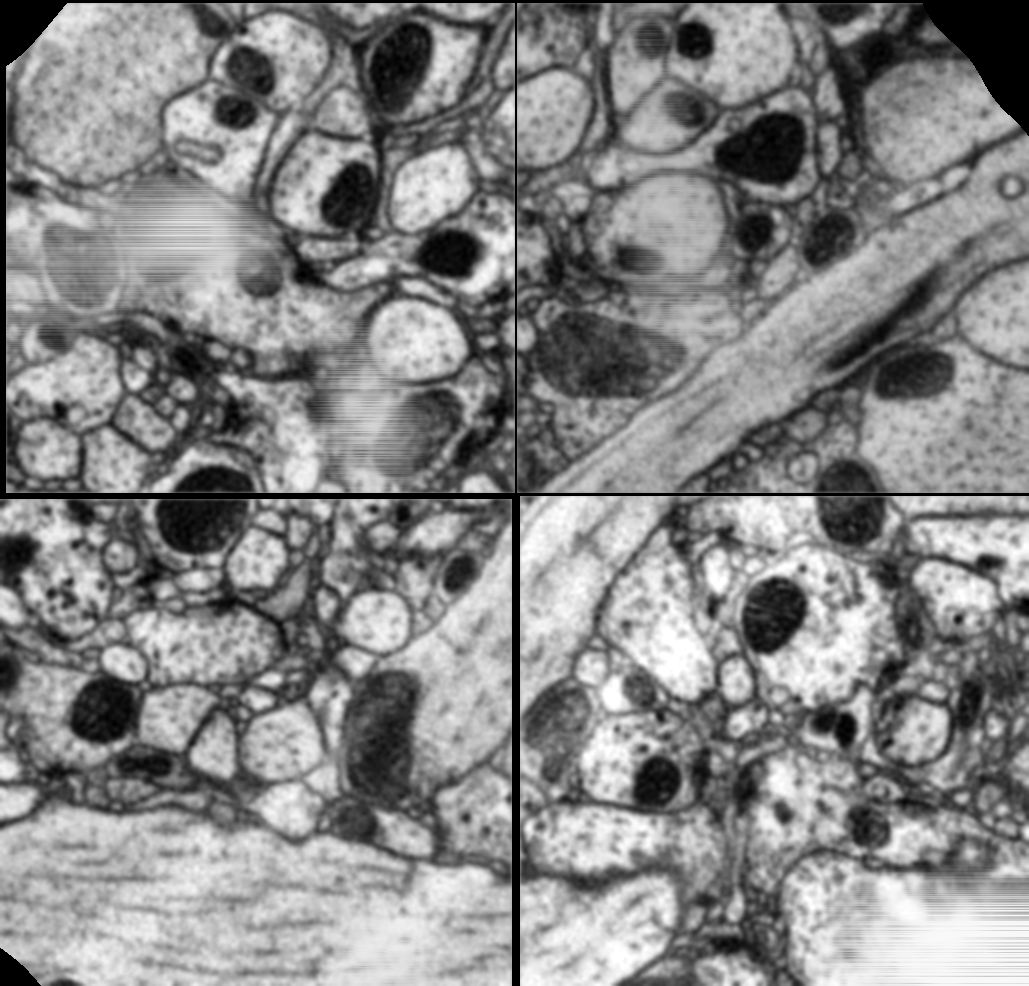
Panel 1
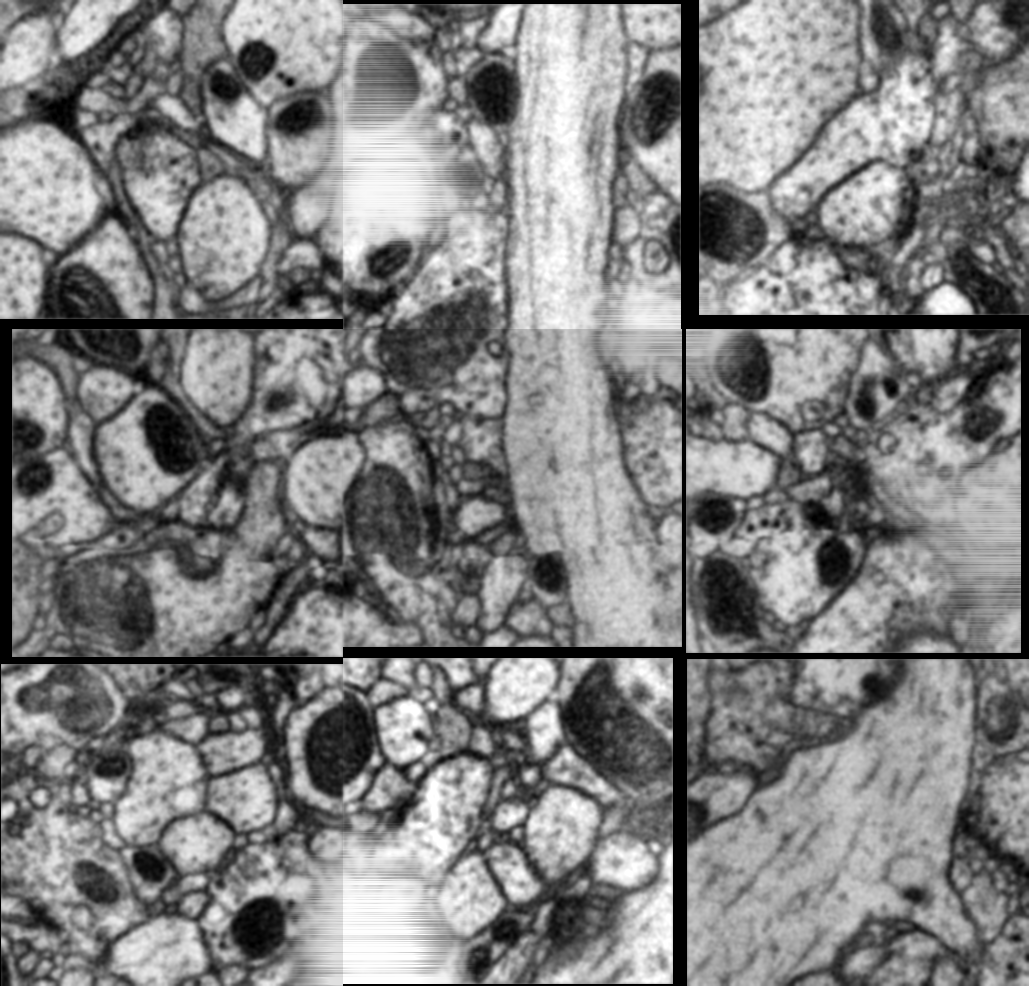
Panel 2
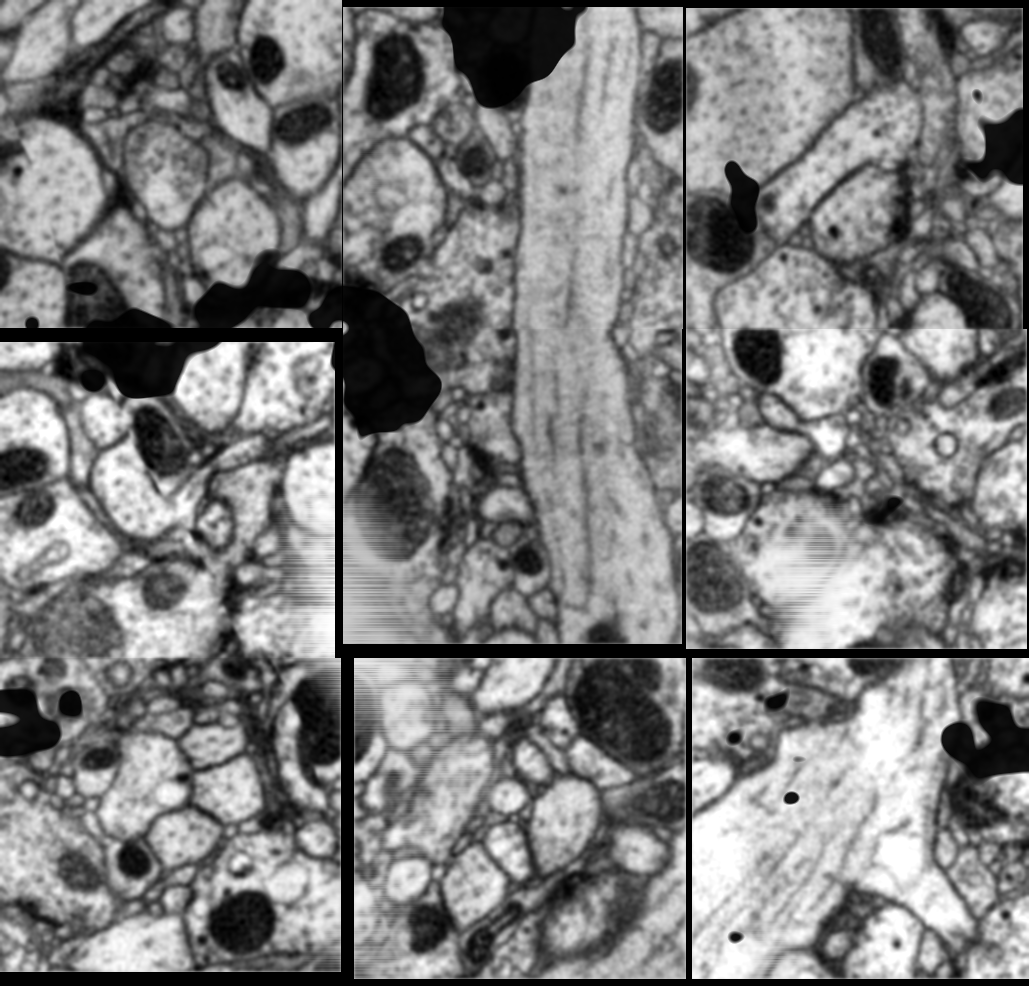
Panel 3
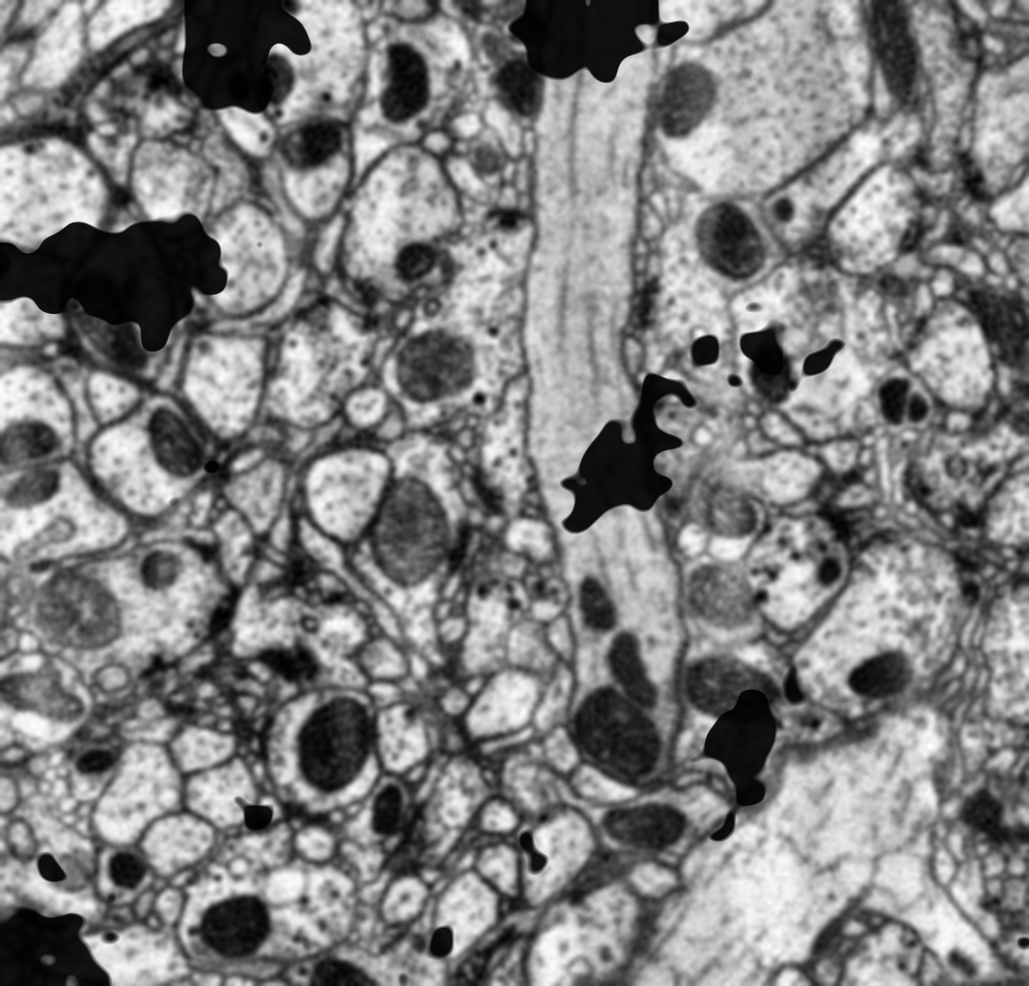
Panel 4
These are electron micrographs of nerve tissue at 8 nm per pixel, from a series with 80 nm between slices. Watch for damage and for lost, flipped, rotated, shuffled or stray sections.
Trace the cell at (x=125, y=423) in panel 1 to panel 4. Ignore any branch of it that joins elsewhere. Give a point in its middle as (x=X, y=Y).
(x=194, y=749)

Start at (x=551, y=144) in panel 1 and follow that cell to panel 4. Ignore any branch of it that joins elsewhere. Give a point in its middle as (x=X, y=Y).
(x=244, y=259)

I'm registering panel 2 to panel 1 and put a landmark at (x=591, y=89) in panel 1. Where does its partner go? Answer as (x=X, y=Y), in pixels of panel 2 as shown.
(x=229, y=170)

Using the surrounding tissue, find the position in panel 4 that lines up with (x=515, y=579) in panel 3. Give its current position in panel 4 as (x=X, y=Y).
(x=526, y=606)

